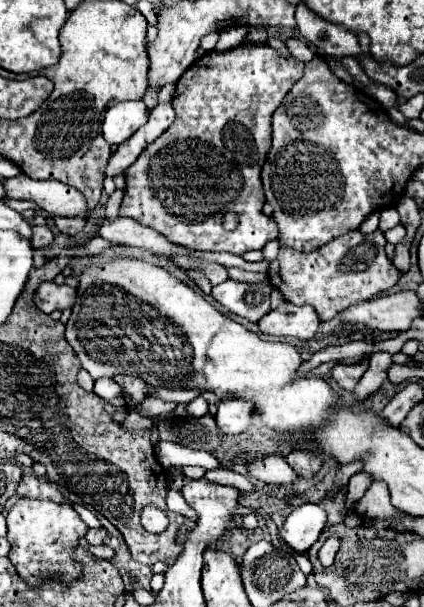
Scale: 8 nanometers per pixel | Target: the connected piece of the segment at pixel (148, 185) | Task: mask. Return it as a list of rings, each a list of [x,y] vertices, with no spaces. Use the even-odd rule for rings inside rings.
[[[240,44],[240,46],[236,46],[228,52],[208,52],[208,54],[204,54],[196,64],[192,64],[182,74],[182,78],[176,84],[176,94],[172,98],[172,104],[174,104],[174,110],[176,110],[176,120],[170,124],[170,128],[162,136],[158,136],[152,144],[148,144],[148,148],[138,156],[138,160],[124,172],[124,176],[126,176],[126,194],[124,194],[124,200],[122,200],[122,206],[120,206],[120,214],[138,220],[144,226],[150,226],[156,232],[164,234],[170,242],[176,242],[176,244],[192,248],[192,250],[230,252],[230,254],[236,254],[236,256],[244,256],[250,250],[262,250],[266,246],[266,242],[270,242],[278,236],[276,222],[270,216],[266,216],[266,212],[264,212],[264,192],[262,192],[262,182],[260,182],[260,168],[266,160],[266,152],[270,148],[270,136],[272,136],[272,126],[270,126],[272,122],[270,120],[272,120],[274,110],[280,106],[282,98],[294,86],[294,82],[298,78],[302,78],[302,72],[304,72],[302,62],[298,62],[292,56],[288,56],[288,58],[278,56],[278,52],[272,50],[268,44]],[[228,212],[234,212],[238,216],[238,226],[230,232],[224,230],[224,224],[222,224],[222,218]]]

